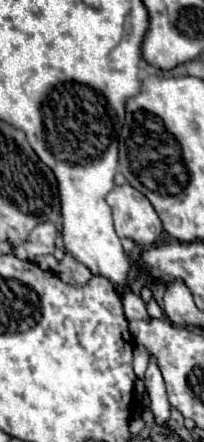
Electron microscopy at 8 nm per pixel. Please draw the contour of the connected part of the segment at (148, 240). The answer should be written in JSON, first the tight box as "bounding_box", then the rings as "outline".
{"bounding_box":[106,182,162,246],"outline":[[[128,182],[108,192],[106,204],[112,208],[114,228],[120,238],[130,238],[138,246],[150,246],[162,236],[162,220],[150,200]]]}

